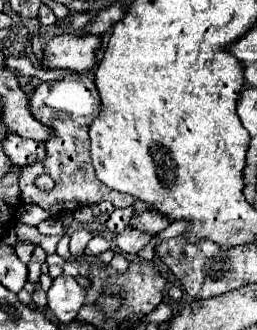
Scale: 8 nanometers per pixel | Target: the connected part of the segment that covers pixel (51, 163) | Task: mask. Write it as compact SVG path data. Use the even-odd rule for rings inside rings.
M67 74L61 80L43 82L35 88L35 92L29 98L29 110L31 114L45 126L53 130L53 136L45 142L45 158L37 160L35 164L29 164L21 168L21 198L25 204L35 204L53 216L75 212L77 206L91 206L99 204L101 200L113 202L113 206L119 208L119 192L109 190L103 182L97 180L95 168L91 164L89 156L89 126L91 120L99 114L99 92L91 76L87 74ZM41 174L49 174L55 180L55 188L49 192L37 190L35 178Z

